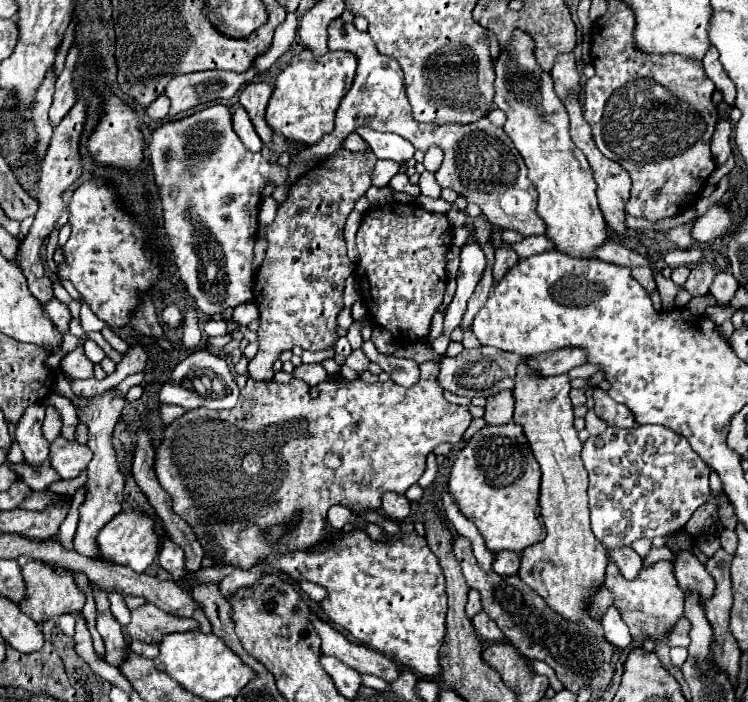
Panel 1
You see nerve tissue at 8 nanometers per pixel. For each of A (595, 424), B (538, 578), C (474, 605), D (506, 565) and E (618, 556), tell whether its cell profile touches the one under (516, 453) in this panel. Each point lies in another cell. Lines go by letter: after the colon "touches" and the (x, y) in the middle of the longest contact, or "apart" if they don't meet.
A: apart
B: touches (539, 483)
C: apart
D: touches (507, 550)
E: apart

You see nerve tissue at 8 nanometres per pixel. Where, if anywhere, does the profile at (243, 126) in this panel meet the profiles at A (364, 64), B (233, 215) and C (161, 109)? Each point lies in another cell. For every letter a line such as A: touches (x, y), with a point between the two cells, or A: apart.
A: apart
B: touches (239, 136)
C: apart

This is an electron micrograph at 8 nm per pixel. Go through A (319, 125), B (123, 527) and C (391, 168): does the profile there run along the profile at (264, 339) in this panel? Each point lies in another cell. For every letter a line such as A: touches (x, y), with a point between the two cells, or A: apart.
A: apart
B: apart
C: touches (371, 178)

